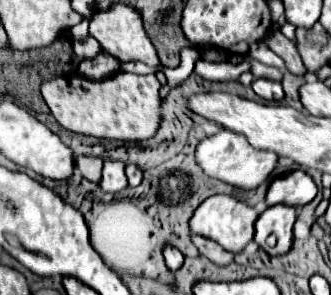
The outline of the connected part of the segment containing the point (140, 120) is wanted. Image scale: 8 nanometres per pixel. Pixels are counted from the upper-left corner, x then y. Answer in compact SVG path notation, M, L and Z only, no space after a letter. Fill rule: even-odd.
M69 74L69 76L59 76L41 86L41 94L55 116L55 120L71 132L79 132L85 136L95 136L95 138L113 138L113 140L147 140L155 136L159 130L159 120L161 120L161 98L159 98L161 84L155 74L149 76L139 76L139 74L117 74L105 80L89 80L79 74Z

